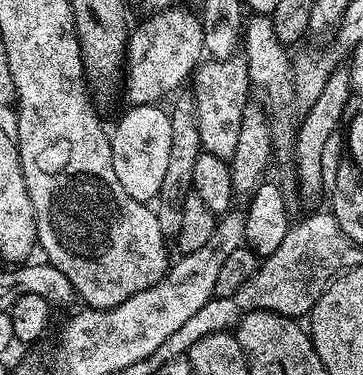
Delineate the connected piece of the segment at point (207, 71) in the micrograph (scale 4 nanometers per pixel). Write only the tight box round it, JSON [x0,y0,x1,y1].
[192,55,250,161]

